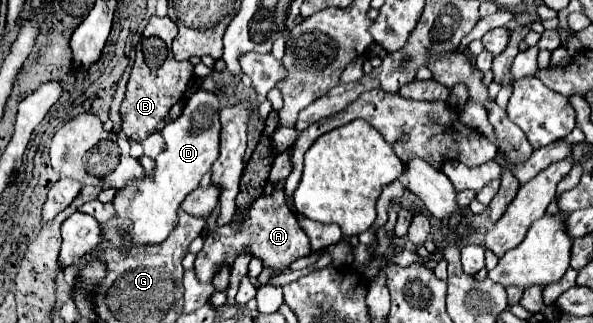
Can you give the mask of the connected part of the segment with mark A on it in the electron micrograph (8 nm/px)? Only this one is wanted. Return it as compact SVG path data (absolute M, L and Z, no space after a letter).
M273 189L269 195L261 195L259 199L255 199L249 205L247 211L237 209L235 223L227 223L223 227L219 227L215 233L207 235L203 249L197 253L197 259L195 259L195 273L197 273L199 281L209 283L223 265L231 267L233 261L241 253L259 257L263 267L271 269L273 275L283 273L285 269L289 269L289 265L295 259L307 257L311 253L305 231L299 227L297 217L285 203L283 189Z

